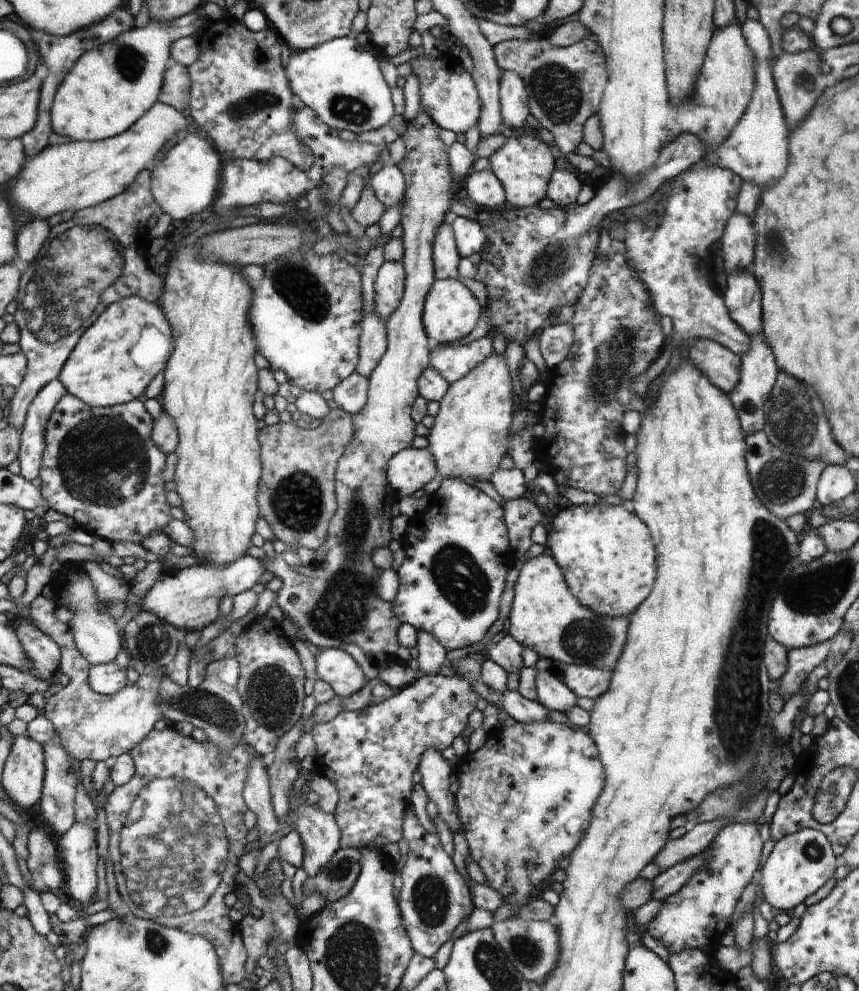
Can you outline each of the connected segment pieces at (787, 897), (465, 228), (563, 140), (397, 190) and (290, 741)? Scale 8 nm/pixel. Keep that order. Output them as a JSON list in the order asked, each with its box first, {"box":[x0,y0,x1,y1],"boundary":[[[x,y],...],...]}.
[{"box":[762,829,836,912],"boundary":[[[802,829],[786,835],[774,845],[770,856],[762,866],[762,886],[766,902],[784,912],[792,912],[798,904],[813,895],[821,886],[832,878],[836,870],[836,854],[830,848],[829,838],[817,829]]]},{"box":[451,216,488,259],"boundary":[[[455,216],[451,225],[461,258],[477,259],[488,244],[487,234],[481,223],[476,219]]]},{"box":[496,37,608,156],"boundary":[[[546,37],[530,41],[511,39],[496,44],[497,65],[502,70],[515,72],[522,79],[532,116],[552,132],[558,148],[566,156],[574,154],[582,142],[582,126],[598,112],[608,80],[606,60],[600,46],[593,37],[567,47],[553,45]]]},{"box":[368,162,406,209],"boundary":[[[390,162],[374,176],[368,178],[378,200],[386,209],[398,205],[405,199],[406,183],[402,171]]]},{"box":[268,695,317,822],"boundary":[[[306,695],[301,721],[294,723],[293,728],[280,738],[274,754],[268,759],[269,791],[274,812],[280,822],[283,822],[284,816],[288,816],[291,812],[287,794],[292,789],[293,782],[300,774],[294,765],[294,759],[297,758],[294,745],[305,733],[304,720],[312,716],[317,705],[312,695]]]}]

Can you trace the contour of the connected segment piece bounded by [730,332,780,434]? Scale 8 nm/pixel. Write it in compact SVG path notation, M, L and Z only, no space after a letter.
M762 332L750 336L750 348L742 358L741 380L736 389L733 390L734 406L738 406L738 414L742 414L742 426L746 426L746 434L760 432L765 427L766 414L764 406L769 400L773 386L779 377L780 368L777 359L774 358L772 346L767 342Z

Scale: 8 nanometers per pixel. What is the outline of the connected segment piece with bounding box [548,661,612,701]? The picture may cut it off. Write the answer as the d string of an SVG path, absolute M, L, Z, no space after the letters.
M553 661L548 670L560 682L563 682L574 694L580 698L587 696L596 701L609 687L611 681L610 671L590 668L586 665L567 665Z

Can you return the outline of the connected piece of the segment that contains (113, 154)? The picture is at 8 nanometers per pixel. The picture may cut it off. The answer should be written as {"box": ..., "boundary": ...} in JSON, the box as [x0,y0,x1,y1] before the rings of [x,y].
{"box":[12,100,188,218],"boundary":[[[158,100],[125,133],[105,141],[70,141],[63,145],[49,146],[37,157],[28,159],[18,182],[14,184],[12,196],[21,208],[29,210],[32,217],[52,218],[66,210],[87,209],[108,201],[118,193],[134,186],[135,179],[146,168],[150,160],[166,148],[166,142],[176,132],[186,130],[188,120],[182,111]]]}

